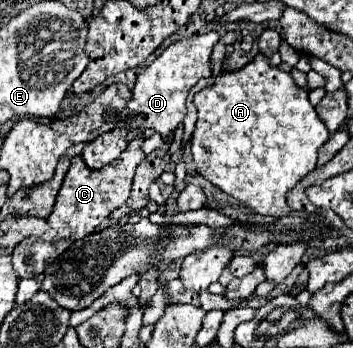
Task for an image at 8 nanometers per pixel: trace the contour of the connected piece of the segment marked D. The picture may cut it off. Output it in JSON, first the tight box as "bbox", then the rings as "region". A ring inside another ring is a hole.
{"bbox":[123,31,219,139],"region":[[[217,31],[195,33],[163,49],[163,53],[155,61],[151,61],[151,65],[147,65],[143,73],[137,77],[137,83],[133,87],[133,99],[123,119],[125,127],[129,131],[155,129],[163,139],[167,139],[185,117],[185,99],[189,95],[189,89],[201,77],[211,75],[211,53],[217,41],[219,41]],[[129,115],[139,115],[139,117],[129,117]]]}

